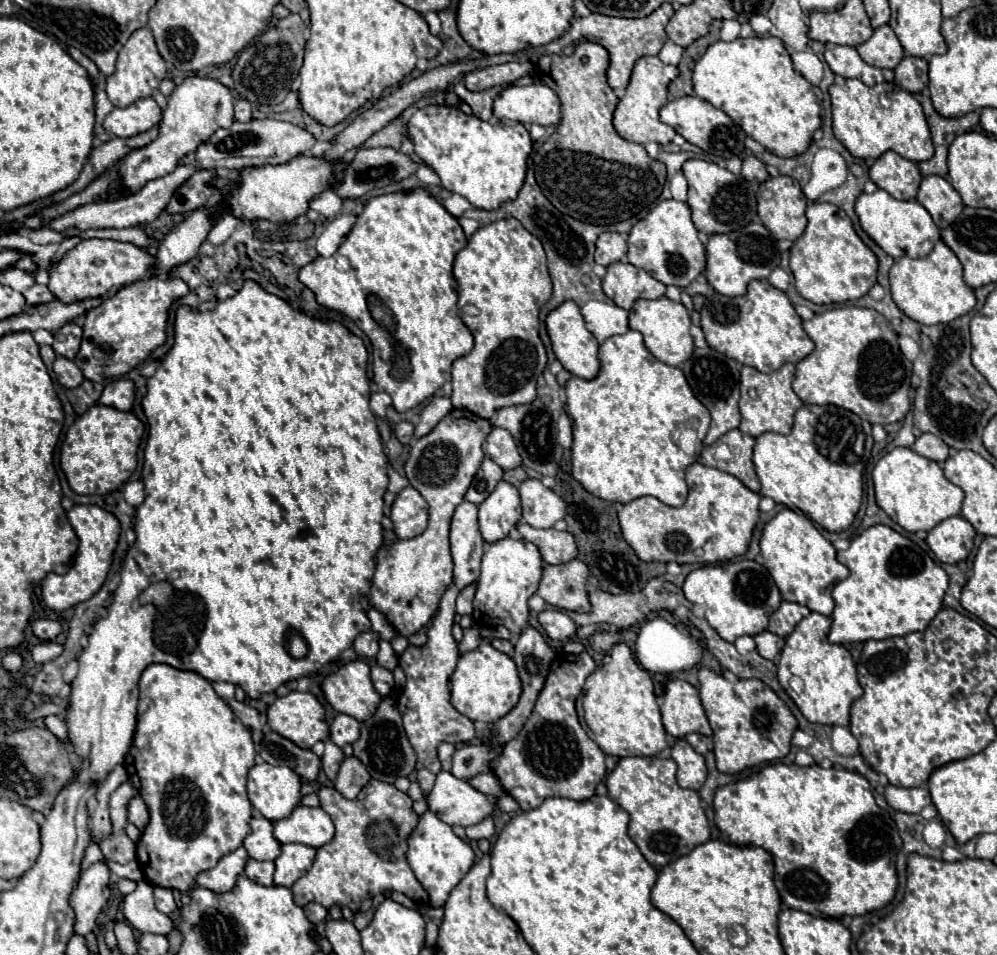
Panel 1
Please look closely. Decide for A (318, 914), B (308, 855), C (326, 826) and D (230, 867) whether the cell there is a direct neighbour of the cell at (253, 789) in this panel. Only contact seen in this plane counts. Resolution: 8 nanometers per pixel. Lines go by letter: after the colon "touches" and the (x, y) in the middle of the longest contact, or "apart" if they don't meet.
A: apart
B: apart
C: touches (288, 815)
D: apart

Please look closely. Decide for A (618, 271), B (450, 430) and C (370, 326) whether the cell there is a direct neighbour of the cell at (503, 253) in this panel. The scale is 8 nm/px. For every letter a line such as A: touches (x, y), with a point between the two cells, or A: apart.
A: apart
B: touches (473, 413)
C: touches (458, 311)

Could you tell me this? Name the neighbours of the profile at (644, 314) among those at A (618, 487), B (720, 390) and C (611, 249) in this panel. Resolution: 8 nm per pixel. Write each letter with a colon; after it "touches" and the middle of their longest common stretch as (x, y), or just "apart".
A: touches (649, 351)
B: touches (687, 358)
C: apart

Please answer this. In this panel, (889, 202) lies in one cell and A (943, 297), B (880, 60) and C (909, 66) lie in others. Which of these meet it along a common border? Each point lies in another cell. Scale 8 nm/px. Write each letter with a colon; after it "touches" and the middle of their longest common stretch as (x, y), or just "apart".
A: touches (919, 257)
B: apart
C: apart

